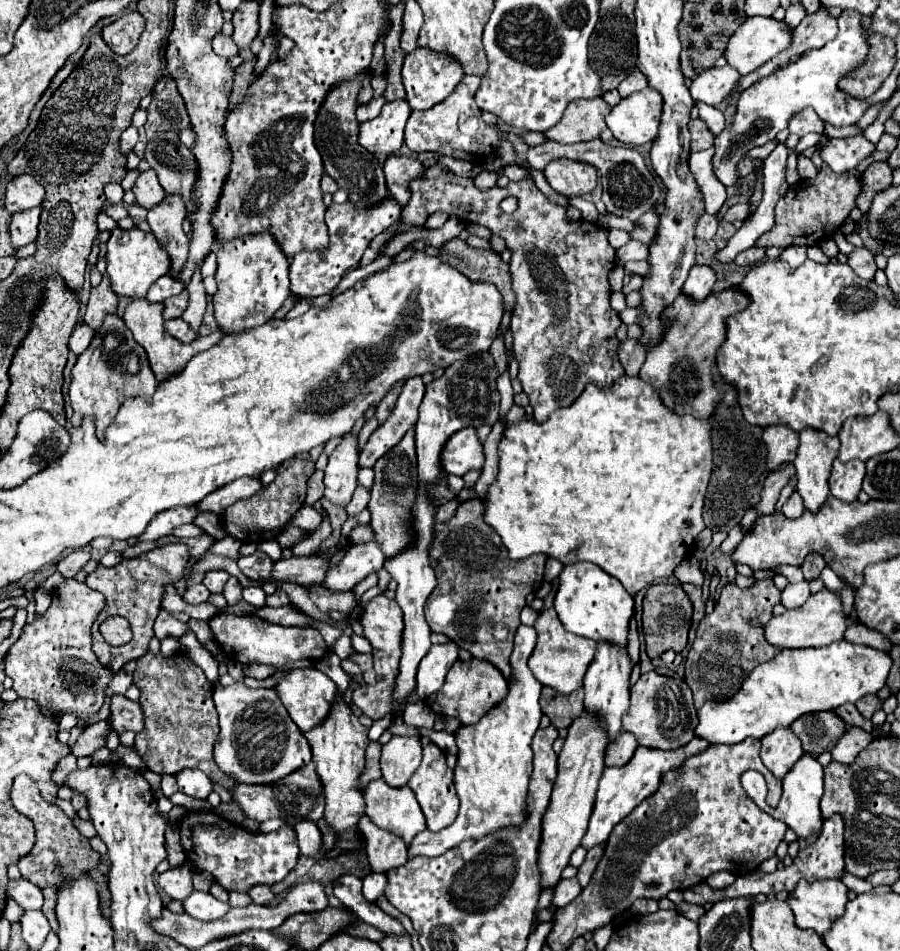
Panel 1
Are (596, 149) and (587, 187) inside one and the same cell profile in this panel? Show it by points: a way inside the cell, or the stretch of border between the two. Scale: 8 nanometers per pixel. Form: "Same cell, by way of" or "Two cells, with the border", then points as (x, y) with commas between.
Two cells, with the border (543, 171), (550, 162), (560, 158), (569, 158), (570, 160), (585, 162), (595, 166), (598, 174)

